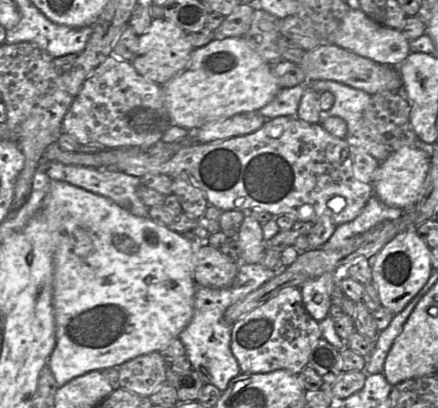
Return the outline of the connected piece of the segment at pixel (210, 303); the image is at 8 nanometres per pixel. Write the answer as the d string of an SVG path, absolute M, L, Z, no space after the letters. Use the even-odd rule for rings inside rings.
M241 263L231 286L221 289L197 286L192 319L178 338L185 346L192 368L205 384L212 384L223 392L229 381L241 373L238 361L230 348L232 325L224 320L224 313L227 308L261 287L283 268L272 270L261 263Z

